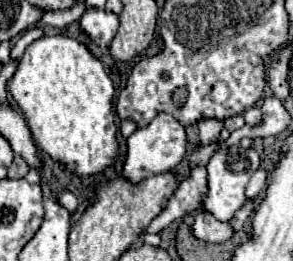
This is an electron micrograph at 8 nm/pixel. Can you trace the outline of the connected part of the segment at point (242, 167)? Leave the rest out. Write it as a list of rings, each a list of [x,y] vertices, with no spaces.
[[[240,145],[218,149],[206,163],[208,191],[204,195],[204,209],[210,211],[218,221],[230,221],[238,209],[242,209],[246,197],[244,189],[252,173],[260,167],[260,155],[254,149],[242,149]]]

